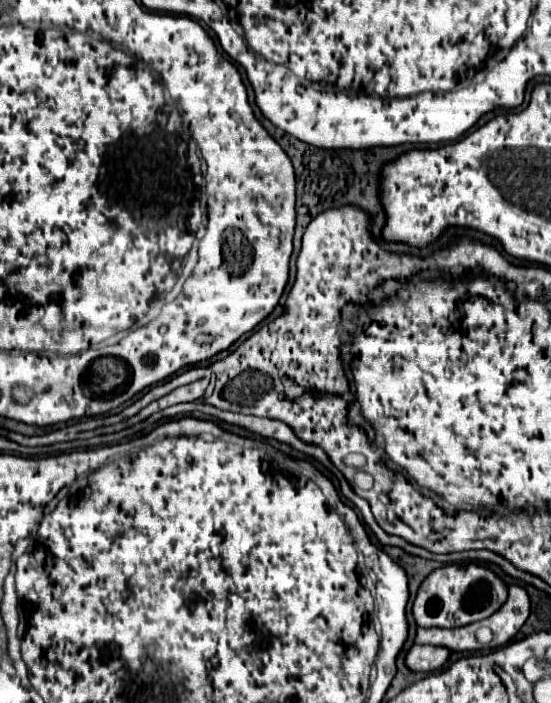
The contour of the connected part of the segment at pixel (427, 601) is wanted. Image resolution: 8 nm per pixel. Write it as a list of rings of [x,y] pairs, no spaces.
[[[455,562],[433,570],[421,584],[413,602],[413,616],[417,626],[455,628],[485,620],[495,614],[507,600],[507,584],[489,568],[477,562]]]

